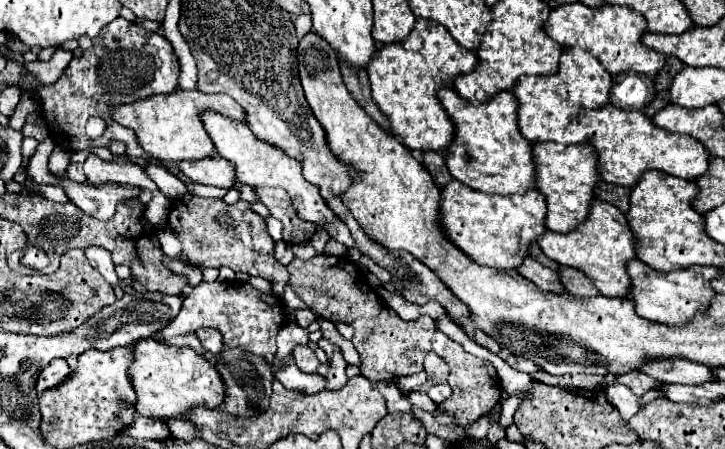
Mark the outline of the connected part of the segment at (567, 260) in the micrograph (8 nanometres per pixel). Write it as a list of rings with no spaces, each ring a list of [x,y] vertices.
[[[594,198],[590,212],[582,224],[566,234],[546,230],[536,242],[550,260],[584,272],[602,296],[628,296],[628,274],[624,266],[628,260],[636,258],[636,246],[624,214],[616,206]]]

